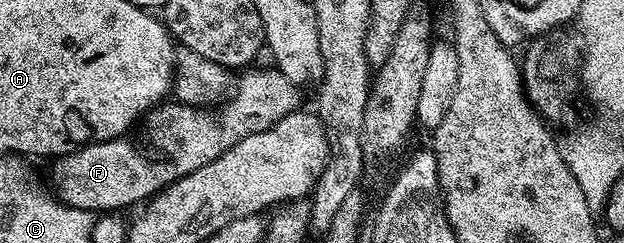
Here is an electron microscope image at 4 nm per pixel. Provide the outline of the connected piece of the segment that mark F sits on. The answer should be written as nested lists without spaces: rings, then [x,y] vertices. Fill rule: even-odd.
[[[274,68],[255,69],[248,69],[244,73],[248,74],[240,80],[235,95],[233,95],[233,90],[230,97],[218,107],[220,110],[216,114],[207,114],[211,112],[197,106],[187,106],[178,100],[167,100],[143,115],[137,126],[139,139],[132,144],[131,150],[127,150],[128,139],[126,137],[111,138],[108,142],[91,142],[87,146],[79,147],[72,154],[65,154],[54,159],[50,163],[52,182],[50,185],[53,187],[54,193],[67,206],[92,212],[119,212],[115,210],[123,210],[126,206],[137,205],[136,207],[138,207],[154,198],[165,187],[197,172],[197,168],[217,160],[225,152],[229,152],[229,148],[233,148],[233,144],[237,144],[245,136],[265,132],[270,126],[292,114],[300,105],[300,87],[296,83],[288,82],[287,77],[280,70]]]

